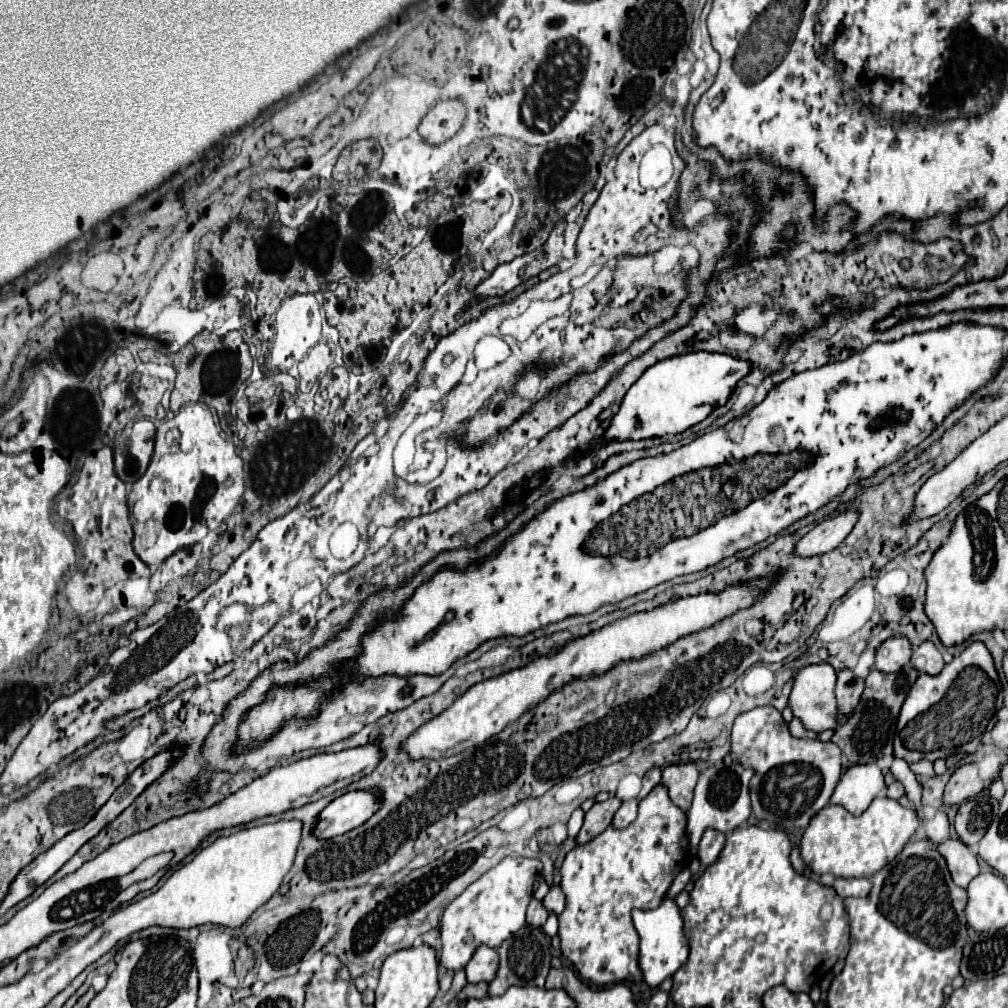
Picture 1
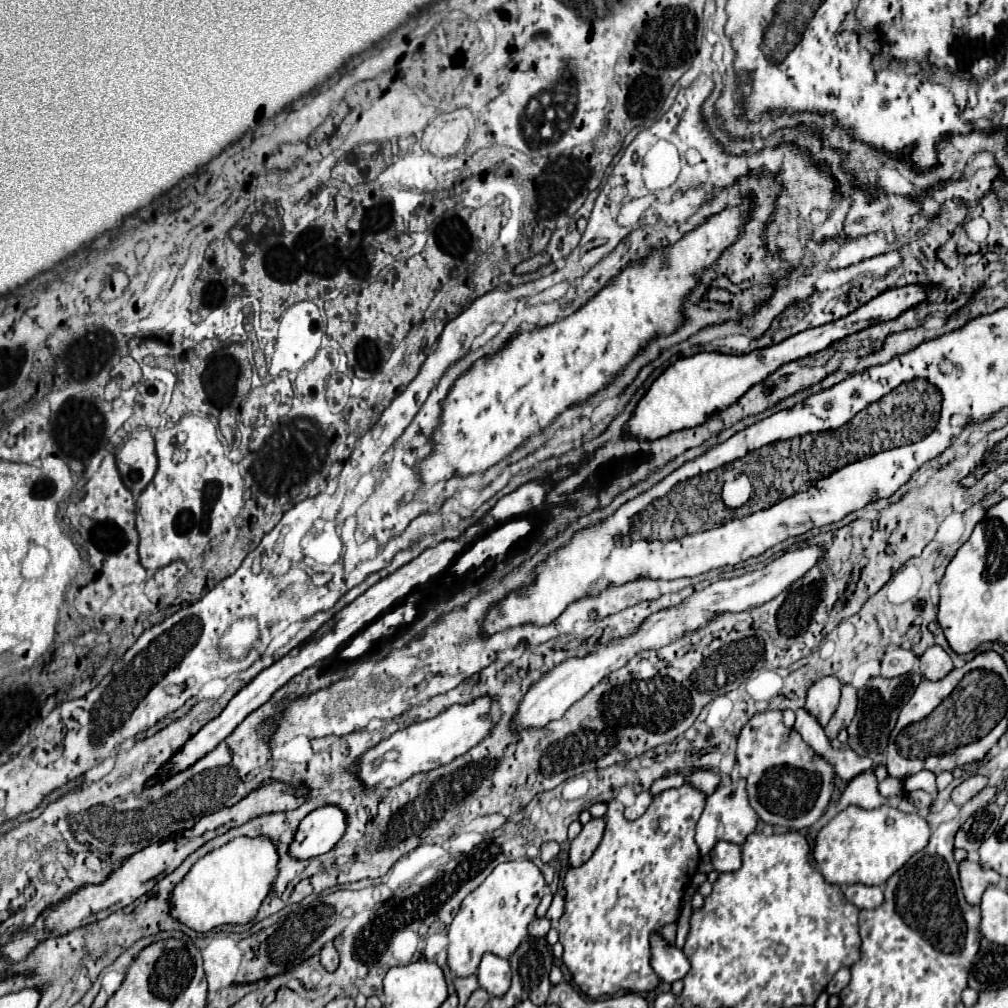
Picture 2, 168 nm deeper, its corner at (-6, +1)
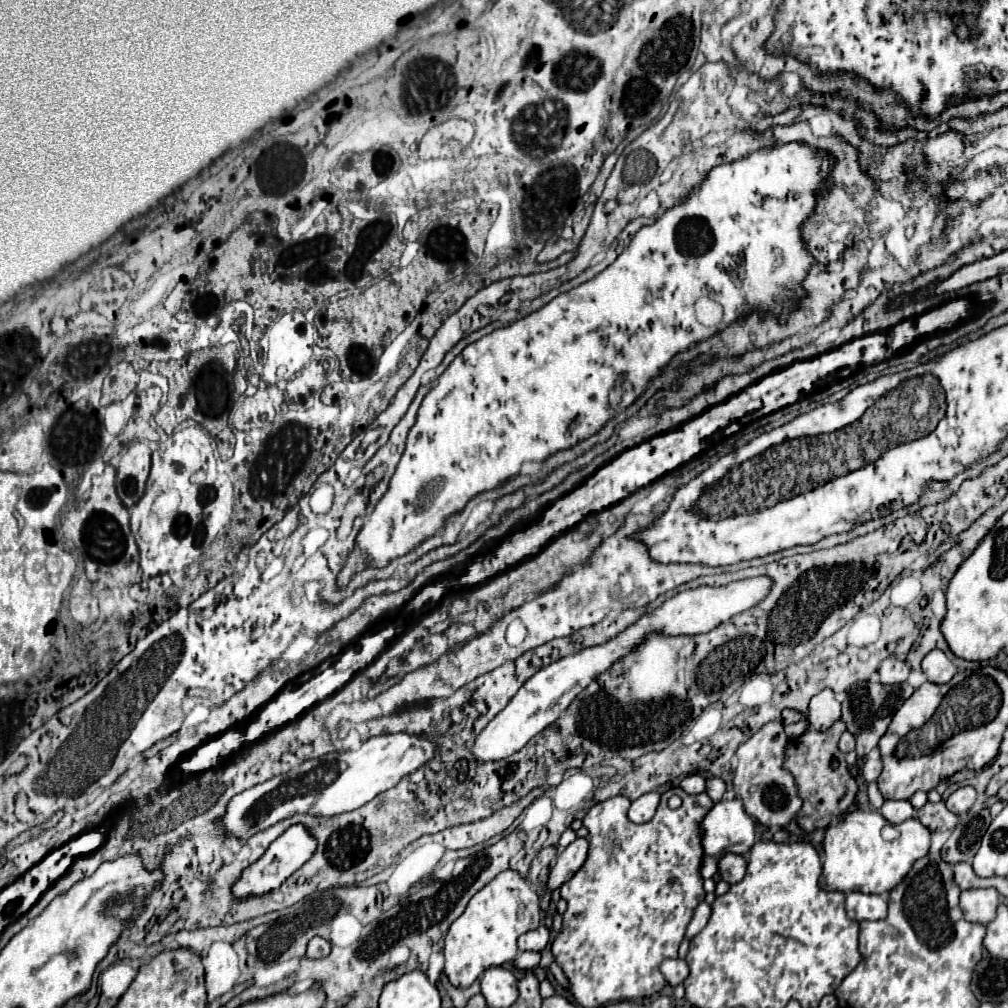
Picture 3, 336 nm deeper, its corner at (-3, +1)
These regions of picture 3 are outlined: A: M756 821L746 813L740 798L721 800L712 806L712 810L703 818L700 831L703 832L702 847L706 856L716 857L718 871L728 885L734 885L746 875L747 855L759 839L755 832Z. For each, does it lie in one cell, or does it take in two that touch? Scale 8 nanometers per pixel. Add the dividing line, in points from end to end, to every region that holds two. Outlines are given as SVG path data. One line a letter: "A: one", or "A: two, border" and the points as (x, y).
A: two, border (746, 855), (726, 852), (717, 858)

